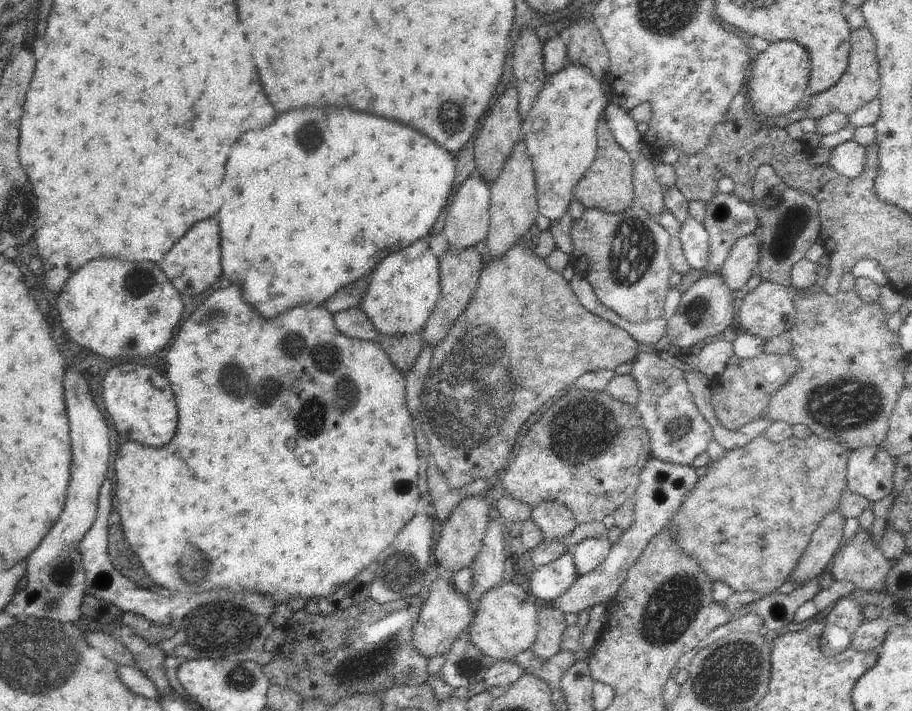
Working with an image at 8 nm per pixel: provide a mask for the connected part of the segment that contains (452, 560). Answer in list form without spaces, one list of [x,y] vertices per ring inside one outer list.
[[[488,496],[475,498],[470,497],[463,500],[452,515],[442,523],[441,537],[433,549],[433,562],[442,565],[450,573],[457,573],[462,569],[472,567],[476,555],[480,552],[488,526],[488,506],[491,498]]]

